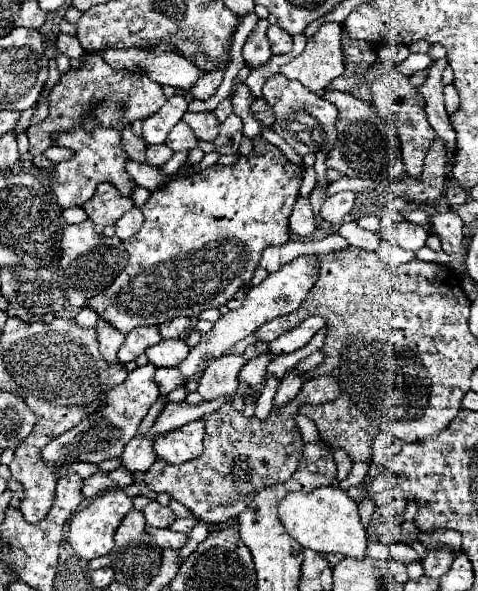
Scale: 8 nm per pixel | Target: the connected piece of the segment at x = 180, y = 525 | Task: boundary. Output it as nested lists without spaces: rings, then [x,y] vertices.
[[[188,517],[188,519],[176,519],[176,521],[170,525],[170,531],[186,533],[186,535],[188,535],[196,523],[198,523],[198,521],[196,521],[194,517]]]

